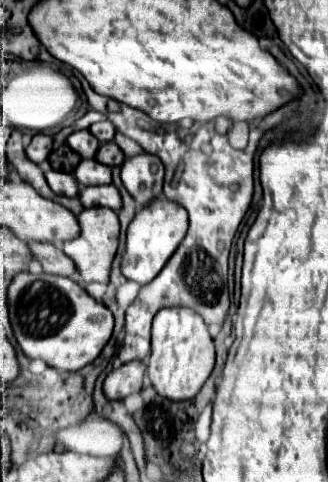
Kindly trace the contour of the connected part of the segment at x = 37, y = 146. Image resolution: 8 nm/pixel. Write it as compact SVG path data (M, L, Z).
M36 134L30 142L30 146L26 148L26 154L32 162L36 164L42 164L44 160L48 160L48 154L52 150L52 136L46 136L46 134Z

